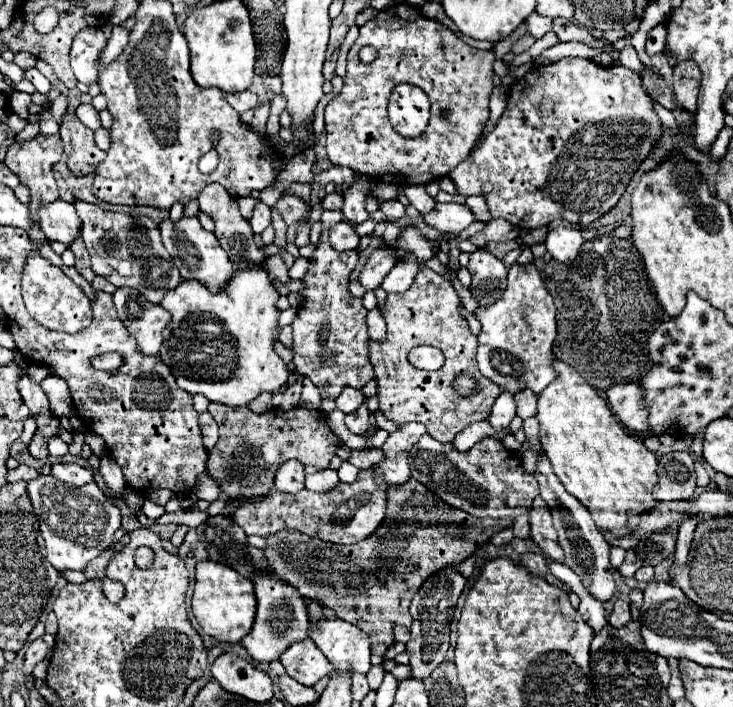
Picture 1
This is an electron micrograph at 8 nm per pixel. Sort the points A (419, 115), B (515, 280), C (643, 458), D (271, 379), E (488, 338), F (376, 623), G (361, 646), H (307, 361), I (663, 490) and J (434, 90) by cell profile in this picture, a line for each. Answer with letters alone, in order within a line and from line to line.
A
B E
C
D
F
G
H
I
J

